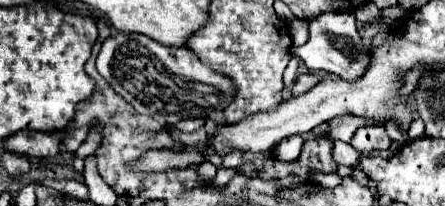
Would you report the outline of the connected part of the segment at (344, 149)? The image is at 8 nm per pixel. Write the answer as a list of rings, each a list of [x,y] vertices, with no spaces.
[[[335,141],[333,143],[333,159],[335,159],[335,163],[339,163],[339,165],[357,165],[359,163],[359,159],[361,159],[361,155],[349,145],[349,143],[343,143],[343,141]]]

